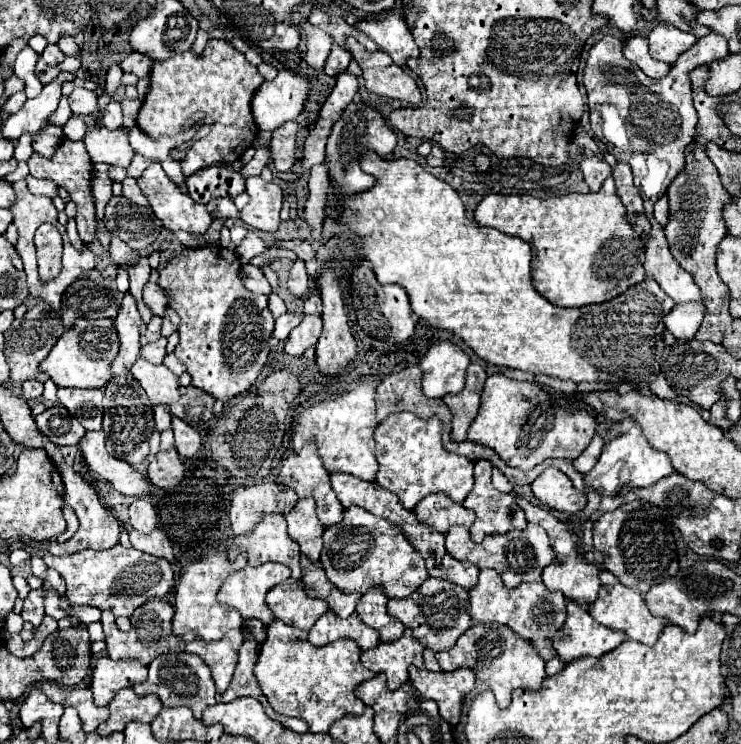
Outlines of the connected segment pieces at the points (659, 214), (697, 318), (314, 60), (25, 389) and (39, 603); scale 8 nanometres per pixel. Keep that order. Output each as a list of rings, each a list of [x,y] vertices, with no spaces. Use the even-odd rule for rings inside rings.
[[[662,196],[662,198],[654,204],[654,218],[656,218],[662,226],[666,226],[666,220],[668,220],[668,198],[666,198],[666,196]]]
[[[678,304],[670,310],[664,324],[680,340],[692,340],[704,318],[704,304]]]
[[[304,24],[304,32],[306,32],[306,38],[308,38],[308,52],[306,52],[306,62],[308,66],[320,70],[324,68],[326,64],[326,58],[330,54],[330,48],[334,44],[332,36],[326,34],[324,30],[312,26],[312,24]]]
[[[28,380],[22,384],[22,396],[26,400],[34,400],[38,396],[42,396],[42,384],[36,382],[36,380]]]
[[[30,590],[30,594],[24,600],[22,608],[22,618],[26,622],[30,622],[32,626],[38,626],[44,618],[44,590]]]

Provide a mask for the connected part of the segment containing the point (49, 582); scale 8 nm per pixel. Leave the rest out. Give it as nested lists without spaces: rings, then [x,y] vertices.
[[[48,568],[48,570],[46,570],[46,590],[52,588],[52,590],[56,590],[56,592],[62,596],[62,594],[64,594],[64,586],[66,586],[64,578],[62,578],[56,570]]]

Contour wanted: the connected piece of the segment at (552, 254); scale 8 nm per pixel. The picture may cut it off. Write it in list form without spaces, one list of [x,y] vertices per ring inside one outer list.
[[[612,178],[604,182],[600,192],[566,194],[548,200],[530,194],[488,194],[476,206],[474,220],[480,226],[518,236],[532,246],[532,284],[554,306],[582,308],[608,302],[644,280],[644,242],[628,224]]]

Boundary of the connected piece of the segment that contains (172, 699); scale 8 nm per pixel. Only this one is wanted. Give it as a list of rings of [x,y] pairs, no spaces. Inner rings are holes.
[[[178,652],[178,654],[162,654],[158,656],[158,660],[154,660],[148,666],[150,674],[148,680],[134,686],[134,692],[138,696],[148,696],[154,694],[160,698],[160,702],[168,708],[178,708],[178,706],[186,706],[194,712],[194,718],[202,718],[202,712],[206,710],[206,706],[216,704],[216,688],[214,688],[214,680],[210,674],[210,668],[206,664],[202,664],[202,660],[194,654],[186,654],[186,652]]]

